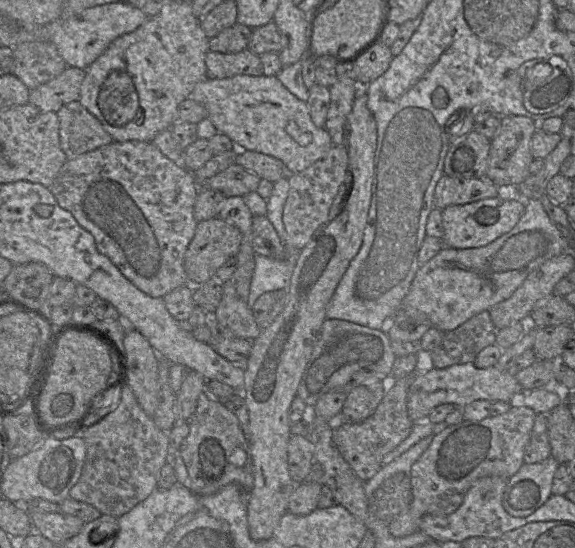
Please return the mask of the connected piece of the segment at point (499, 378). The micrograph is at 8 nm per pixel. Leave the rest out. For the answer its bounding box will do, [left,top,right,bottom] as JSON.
[407,363,522,422]

